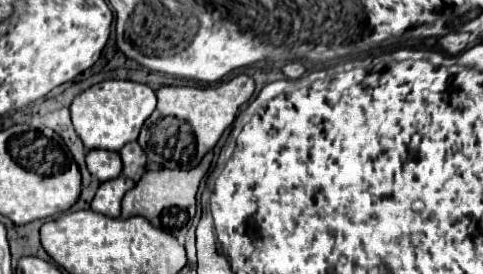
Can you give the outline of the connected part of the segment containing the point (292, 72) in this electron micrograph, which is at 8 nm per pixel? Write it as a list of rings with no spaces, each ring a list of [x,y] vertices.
[[[290,62],[290,64],[284,64],[284,66],[282,66],[282,74],[284,74],[286,78],[292,78],[292,80],[300,78],[304,72],[306,72],[306,68],[304,68],[300,62]]]

